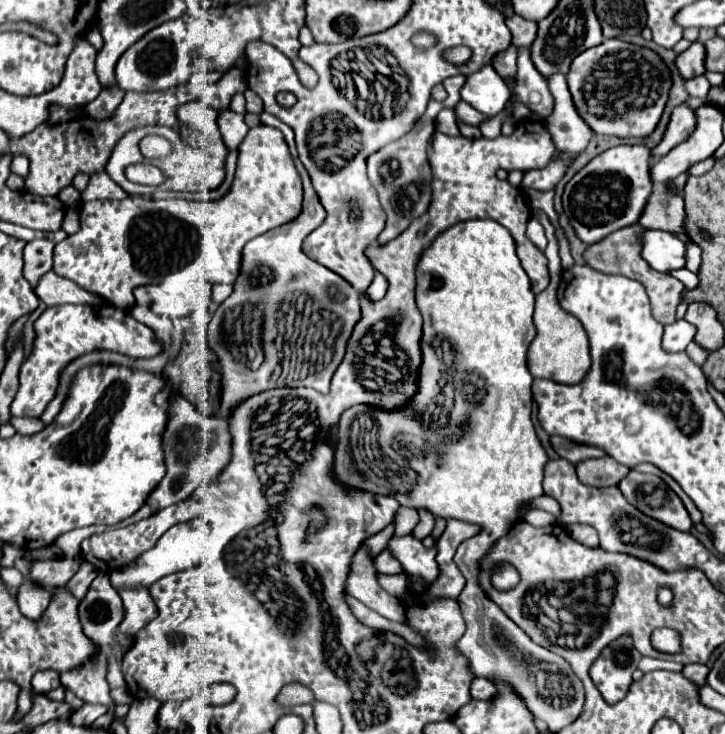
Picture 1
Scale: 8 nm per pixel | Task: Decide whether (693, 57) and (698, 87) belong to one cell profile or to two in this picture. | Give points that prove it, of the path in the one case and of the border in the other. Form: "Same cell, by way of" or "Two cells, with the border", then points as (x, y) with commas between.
Two cells, with the border (685, 81), (697, 78), (699, 77), (699, 75), (704, 75)

